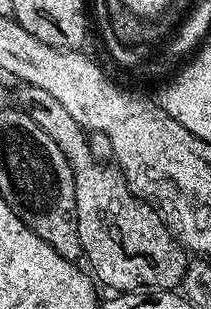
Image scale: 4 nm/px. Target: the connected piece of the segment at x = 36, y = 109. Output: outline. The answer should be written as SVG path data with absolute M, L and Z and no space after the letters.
M22 84L19 89L17 103L31 116L32 121L40 126L41 130L50 135L56 145L60 146L68 166L71 167L75 180L76 214L82 255L85 263L90 263L89 271L96 277L97 283L107 284L108 287L114 288L115 293L177 289L184 278L188 256L182 245L175 240L170 229L166 227L158 211L132 194L121 171L113 163L97 160L92 156L87 140L87 129L79 126L72 118L72 114L68 114L68 110L64 110L64 106L60 106L60 102L52 98L52 94L48 94L48 90L40 90L31 84Z

